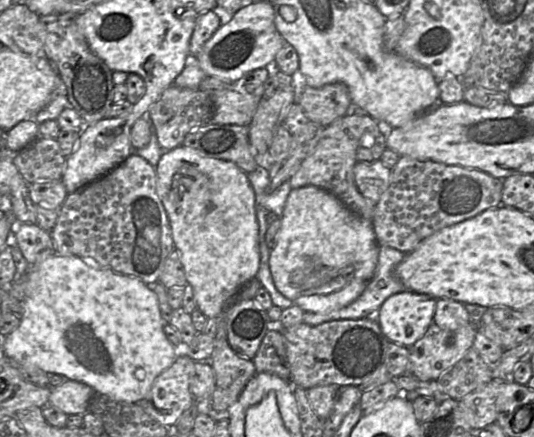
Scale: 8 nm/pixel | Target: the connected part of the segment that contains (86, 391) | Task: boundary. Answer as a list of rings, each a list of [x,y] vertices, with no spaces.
[[[70,379],[59,386],[50,388],[48,405],[57,407],[67,415],[83,415],[88,412],[88,402],[95,393],[89,385]]]

